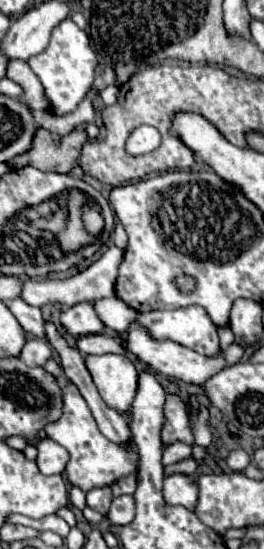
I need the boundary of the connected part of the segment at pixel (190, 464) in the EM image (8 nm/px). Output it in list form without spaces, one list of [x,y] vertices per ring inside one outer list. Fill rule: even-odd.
[[[185,459],[185,461],[179,461],[175,465],[169,465],[165,467],[165,475],[171,475],[171,473],[183,473],[183,475],[193,475],[197,471],[197,461],[195,459]]]

